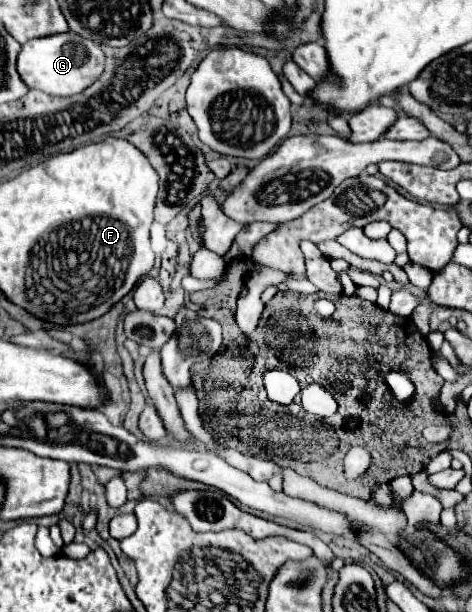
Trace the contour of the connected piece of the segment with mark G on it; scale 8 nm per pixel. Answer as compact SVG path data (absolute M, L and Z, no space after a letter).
M74 32L44 36L28 40L18 54L18 72L20 78L36 90L54 96L74 96L92 86L104 72L104 52L100 44L84 40Z

